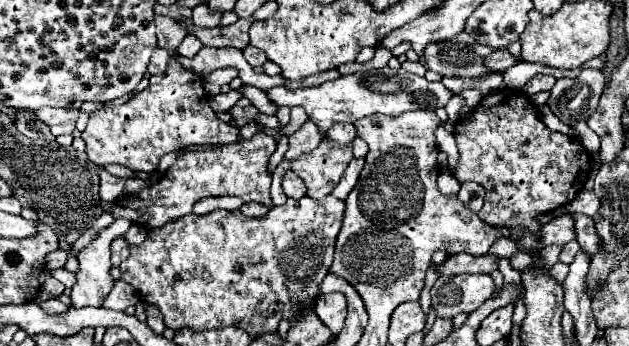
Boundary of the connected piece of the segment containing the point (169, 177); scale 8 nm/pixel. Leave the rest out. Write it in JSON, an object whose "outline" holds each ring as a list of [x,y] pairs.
{"outline":[[[254,122],[258,132],[254,138],[238,144],[222,146],[214,152],[200,154],[180,154],[178,160],[164,172],[164,178],[150,186],[150,190],[140,190],[136,194],[124,194],[114,204],[106,206],[106,210],[114,212],[116,218],[126,218],[134,224],[142,224],[148,228],[158,228],[166,222],[172,222],[180,216],[192,212],[194,202],[204,196],[238,196],[244,202],[258,202],[266,208],[272,208],[270,200],[270,184],[272,174],[268,172],[270,156],[276,150],[276,140],[264,132],[264,126]]]}

